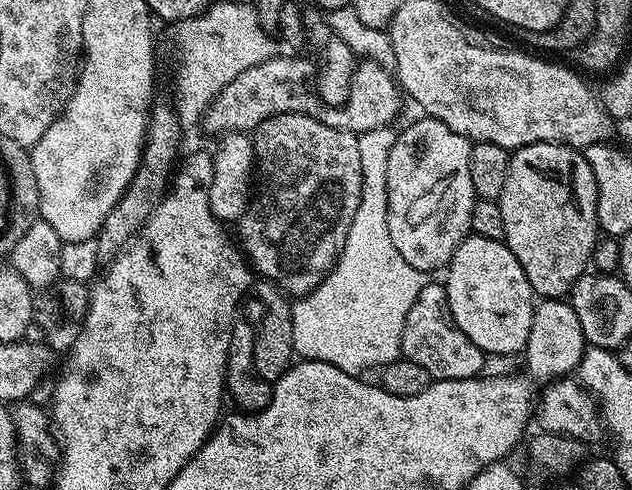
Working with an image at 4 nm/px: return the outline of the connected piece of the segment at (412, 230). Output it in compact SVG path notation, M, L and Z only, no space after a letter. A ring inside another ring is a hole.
M427 115L421 121L402 128L396 134L394 147L390 147L390 160L386 163L386 191L388 192L388 226L390 239L398 247L398 255L425 275L431 269L443 270L451 261L454 251L472 233L470 211L478 200L474 183L470 183L470 151L473 142L450 131L446 123L436 121Z

